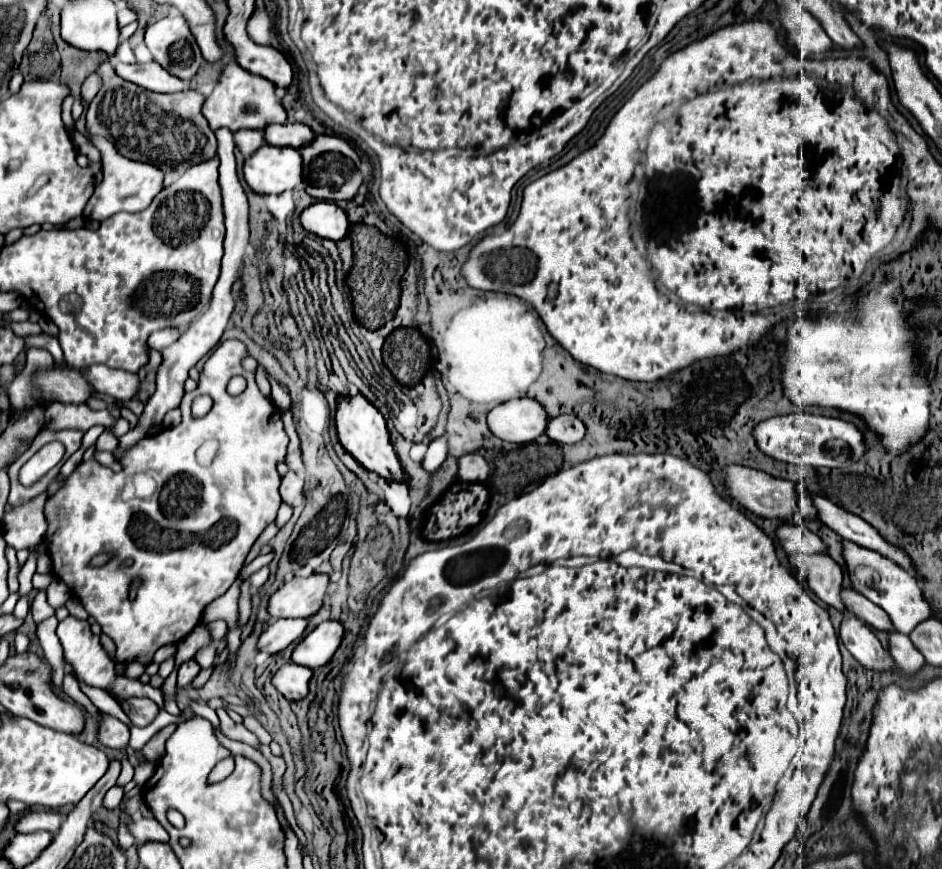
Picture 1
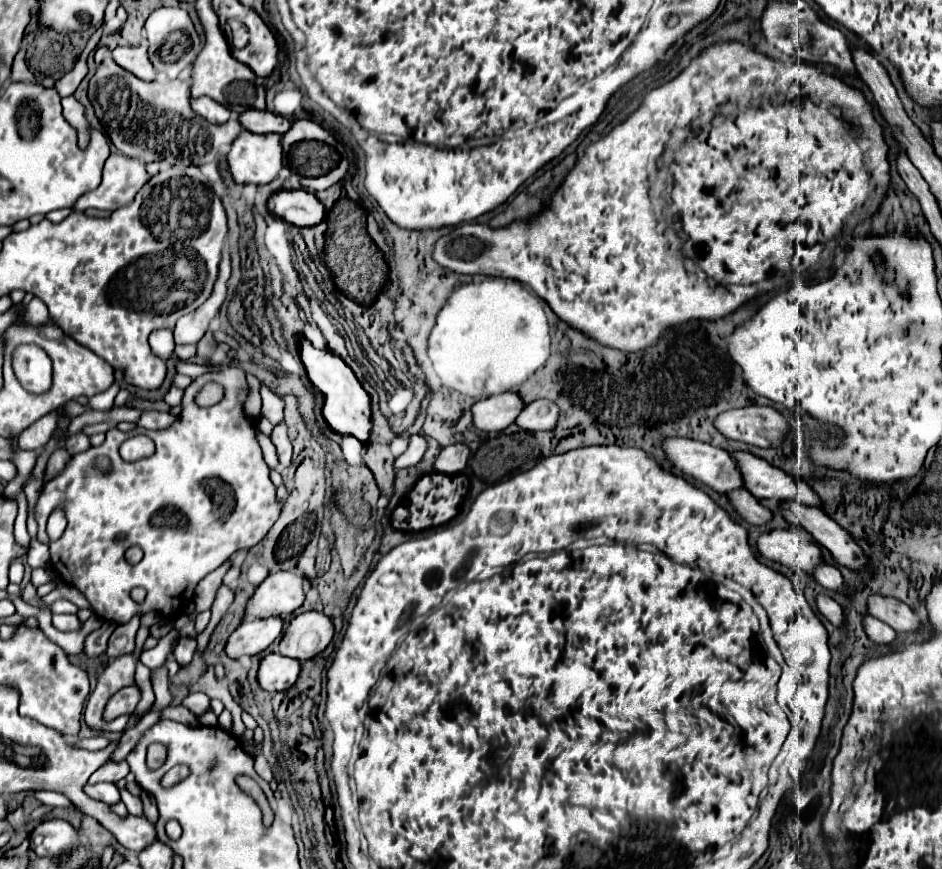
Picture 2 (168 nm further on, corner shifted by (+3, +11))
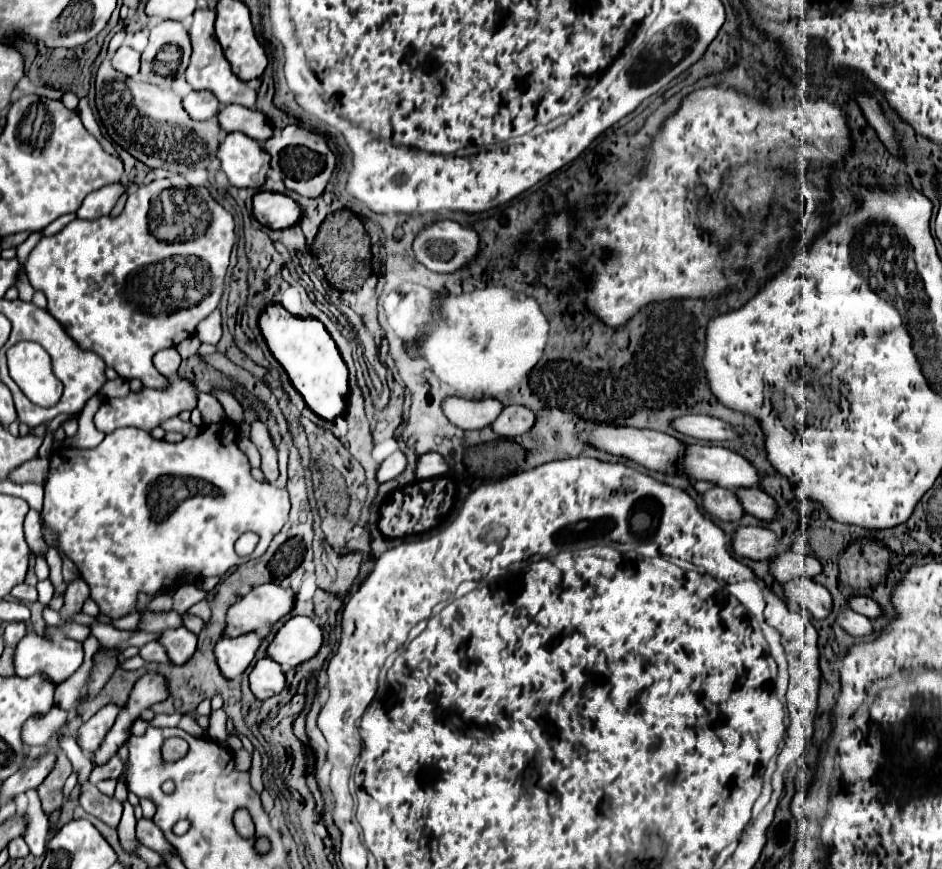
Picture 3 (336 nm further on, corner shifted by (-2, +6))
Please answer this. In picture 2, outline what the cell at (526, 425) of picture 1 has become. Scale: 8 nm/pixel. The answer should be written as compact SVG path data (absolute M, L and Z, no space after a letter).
M514 392L482 398L472 404L472 422L484 432L504 430L506 426L514 424L514 416L518 416L518 408L522 408L522 404L524 402Z

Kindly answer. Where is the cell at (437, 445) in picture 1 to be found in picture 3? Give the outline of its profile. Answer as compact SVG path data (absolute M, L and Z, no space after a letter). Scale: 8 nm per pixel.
M403 451L393 453L391 457L387 457L387 459L381 463L381 467L379 467L379 471L377 471L379 483L385 483L385 481L391 481L391 479L399 477L399 475L405 471L405 467L407 467L407 457L405 457L405 453L403 453Z

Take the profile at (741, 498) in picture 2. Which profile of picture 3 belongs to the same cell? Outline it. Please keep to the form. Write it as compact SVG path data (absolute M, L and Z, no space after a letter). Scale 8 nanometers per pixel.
M721 487L703 493L703 505L713 517L719 517L723 521L739 521L745 513L737 501L737 493Z

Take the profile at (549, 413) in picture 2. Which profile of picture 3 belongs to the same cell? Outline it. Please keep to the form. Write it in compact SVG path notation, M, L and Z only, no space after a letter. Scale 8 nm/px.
M509 405L503 409L491 429L503 437L517 437L527 433L531 425L535 425L535 413L531 413L531 409L521 405Z

